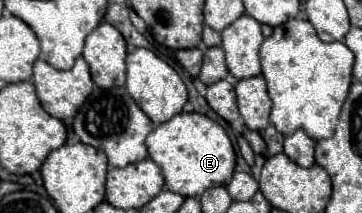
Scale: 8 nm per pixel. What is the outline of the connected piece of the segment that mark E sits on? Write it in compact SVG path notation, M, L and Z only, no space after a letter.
M179 112L171 120L155 126L145 140L151 160L155 160L165 176L165 186L181 196L201 196L203 190L227 184L233 178L237 152L225 128L199 112Z

